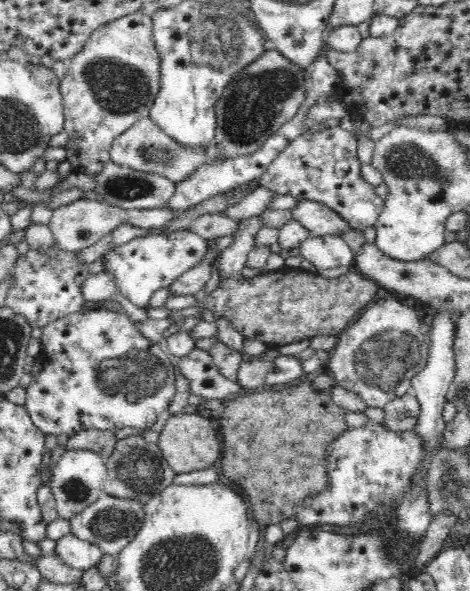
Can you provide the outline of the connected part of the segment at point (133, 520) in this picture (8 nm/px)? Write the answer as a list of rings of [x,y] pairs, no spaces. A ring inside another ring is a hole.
[[[103,494],[94,504],[70,519],[72,535],[98,545],[104,554],[117,554],[138,534],[142,528],[144,504],[139,500],[116,498]]]

